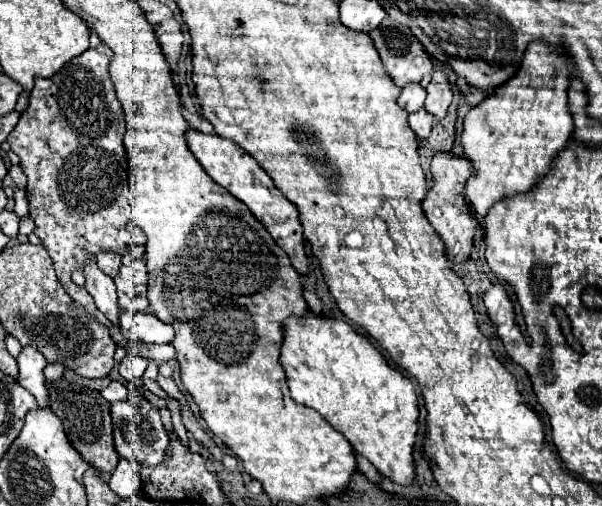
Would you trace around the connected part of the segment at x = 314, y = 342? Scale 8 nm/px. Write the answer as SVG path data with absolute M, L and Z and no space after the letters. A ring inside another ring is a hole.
M311 311L303 317L289 317L283 323L283 345L279 361L285 369L291 397L297 403L315 409L323 419L327 419L341 435L345 435L357 453L373 463L373 467L383 477L389 477L399 485L409 485L413 481L413 443L419 429L415 389L411 381L393 369L363 335L359 335L349 323L341 319L319 317Z

